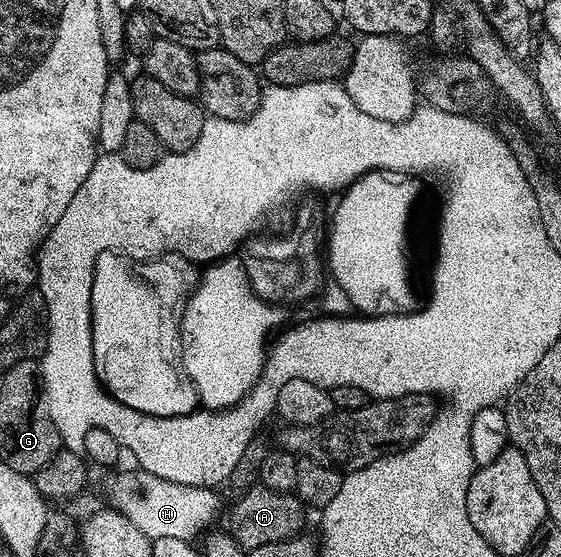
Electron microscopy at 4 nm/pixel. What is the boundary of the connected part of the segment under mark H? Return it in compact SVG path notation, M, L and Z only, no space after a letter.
M142 469L135 471L121 471L115 474L109 481L109 497L112 501L112 508L121 512L131 523L138 527L145 537L149 540L159 538L183 538L188 541L196 540L201 534L204 534L212 525L219 501L210 486L195 487L189 484L170 483L169 480L159 479L158 476L151 475Z

